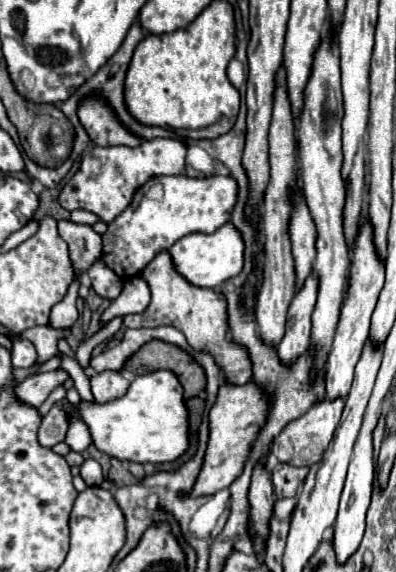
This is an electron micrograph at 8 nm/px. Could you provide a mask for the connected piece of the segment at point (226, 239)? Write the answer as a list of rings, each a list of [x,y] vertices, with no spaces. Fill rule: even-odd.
[[[223,224],[219,232],[213,234],[191,234],[183,236],[183,240],[177,240],[173,248],[169,250],[171,258],[175,260],[175,268],[181,276],[185,276],[191,284],[201,288],[217,288],[225,280],[237,276],[243,270],[243,256],[245,256],[245,244],[241,232],[231,224]]]

